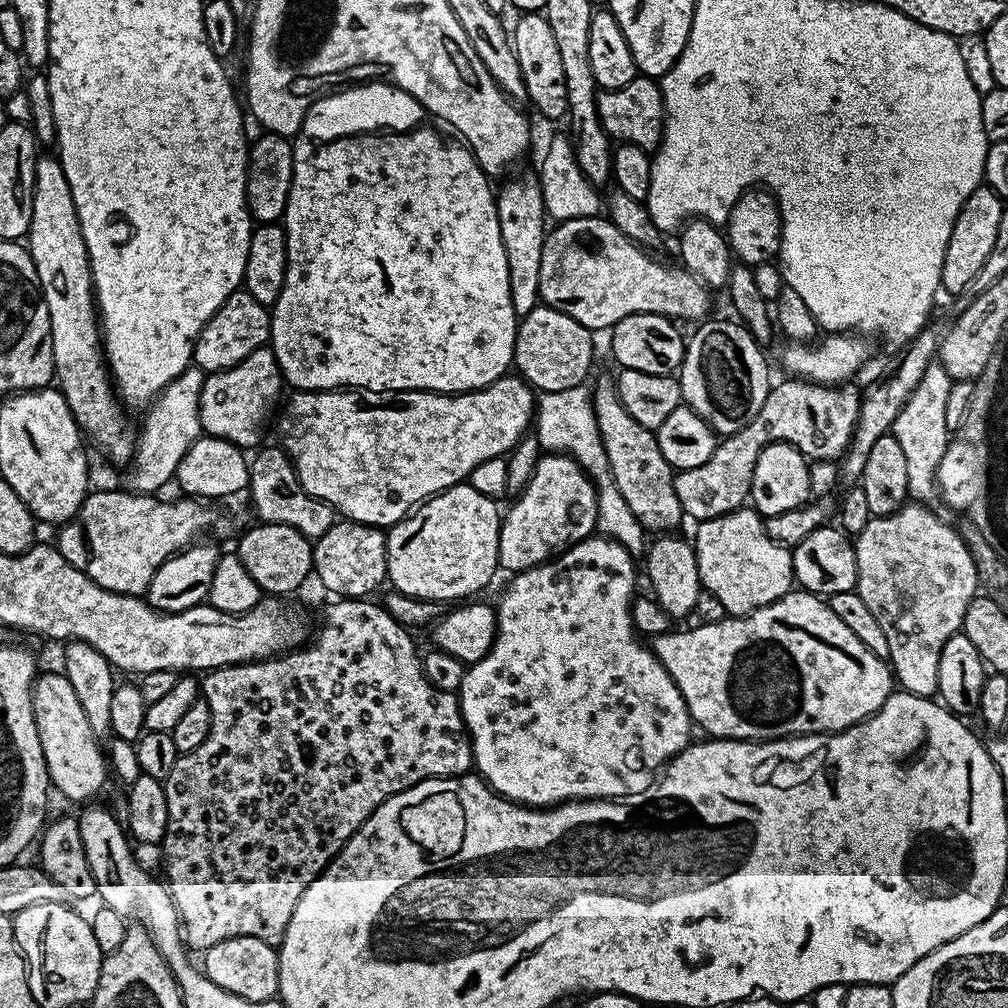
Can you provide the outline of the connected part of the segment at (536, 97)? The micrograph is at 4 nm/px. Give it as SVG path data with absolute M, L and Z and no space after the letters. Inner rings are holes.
M524 14L519 19L516 29L513 27L510 35L518 66L522 66L527 103L533 104L548 120L565 119L568 116L566 74L562 71L562 57L554 39L554 30L550 30L550 22L542 14Z

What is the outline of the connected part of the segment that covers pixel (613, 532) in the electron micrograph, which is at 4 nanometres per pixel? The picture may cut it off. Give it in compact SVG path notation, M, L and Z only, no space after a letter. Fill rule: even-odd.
M587 383L570 386L570 390L540 392L534 413L534 435L541 449L548 454L569 456L596 485L598 498L597 529L610 540L616 540L630 553L643 553L646 548L644 527L634 518L634 510L626 506L626 498L618 494L618 486L606 458L606 446L598 428L598 418L592 405L592 388Z

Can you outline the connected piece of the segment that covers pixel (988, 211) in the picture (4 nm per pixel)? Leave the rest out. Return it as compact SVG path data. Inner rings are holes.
M981 186L968 195L962 202L962 210L958 210L958 218L954 222L954 230L950 230L950 242L946 242L946 258L942 258L941 289L949 292L952 298L974 282L978 270L986 266L986 258L990 258L990 250L994 250L994 241L998 239L998 222L1002 222L1002 210L1005 201L993 188Z

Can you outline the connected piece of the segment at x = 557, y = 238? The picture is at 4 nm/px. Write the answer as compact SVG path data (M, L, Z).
M597 214L595 216L587 216L586 218L574 218L573 220L562 220L555 225L556 229L549 231L544 238L544 245L542 246L542 274L538 274L538 286L540 287L541 301L547 307L554 310L562 310L562 314L570 314L570 318L574 318L578 322L582 322L582 326L591 328L593 330L612 329L618 322L622 322L622 318L630 318L630 314L646 314L653 312L659 316L666 316L669 318L677 318L681 316L684 320L692 320L691 322L700 322L709 315L708 312L708 296L710 296L709 289L701 284L697 276L689 274L682 266L677 266L675 263L663 264L660 260L655 260L655 255L649 254L645 249L640 248L630 238L626 238L626 234L622 234L622 230L618 230L618 226L614 226L612 221L605 218L603 215Z

